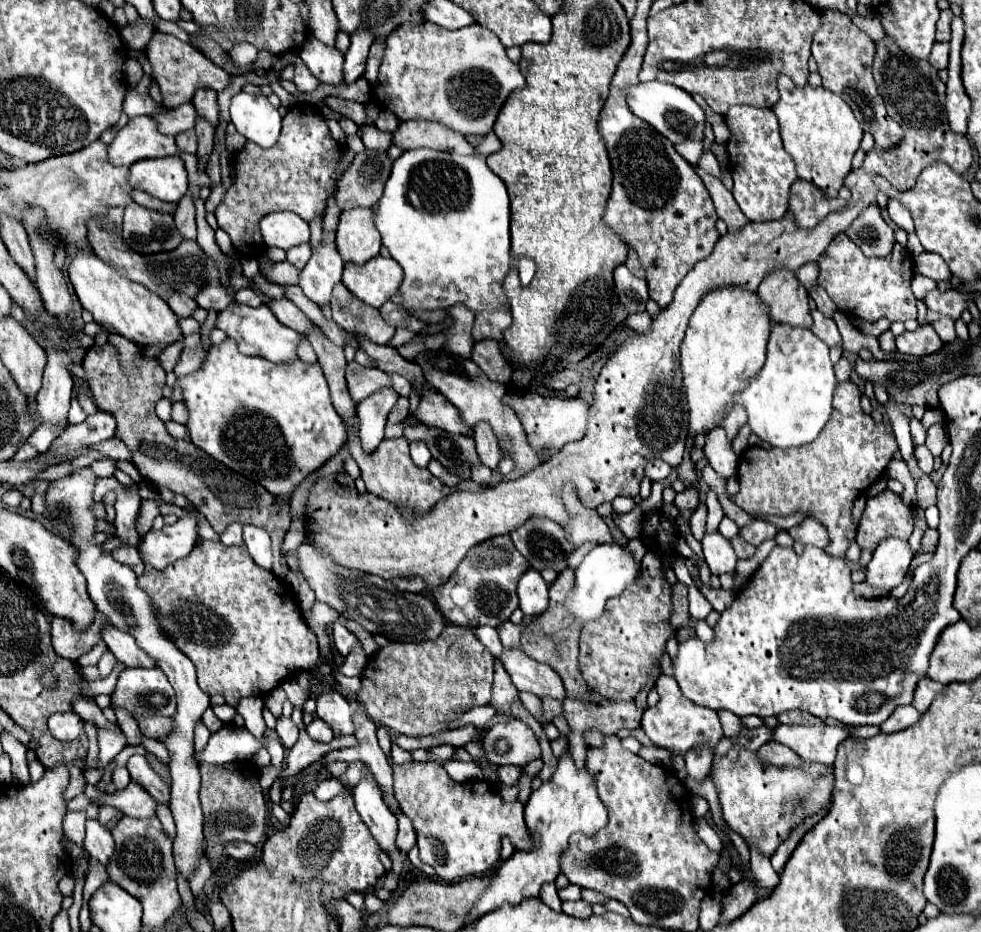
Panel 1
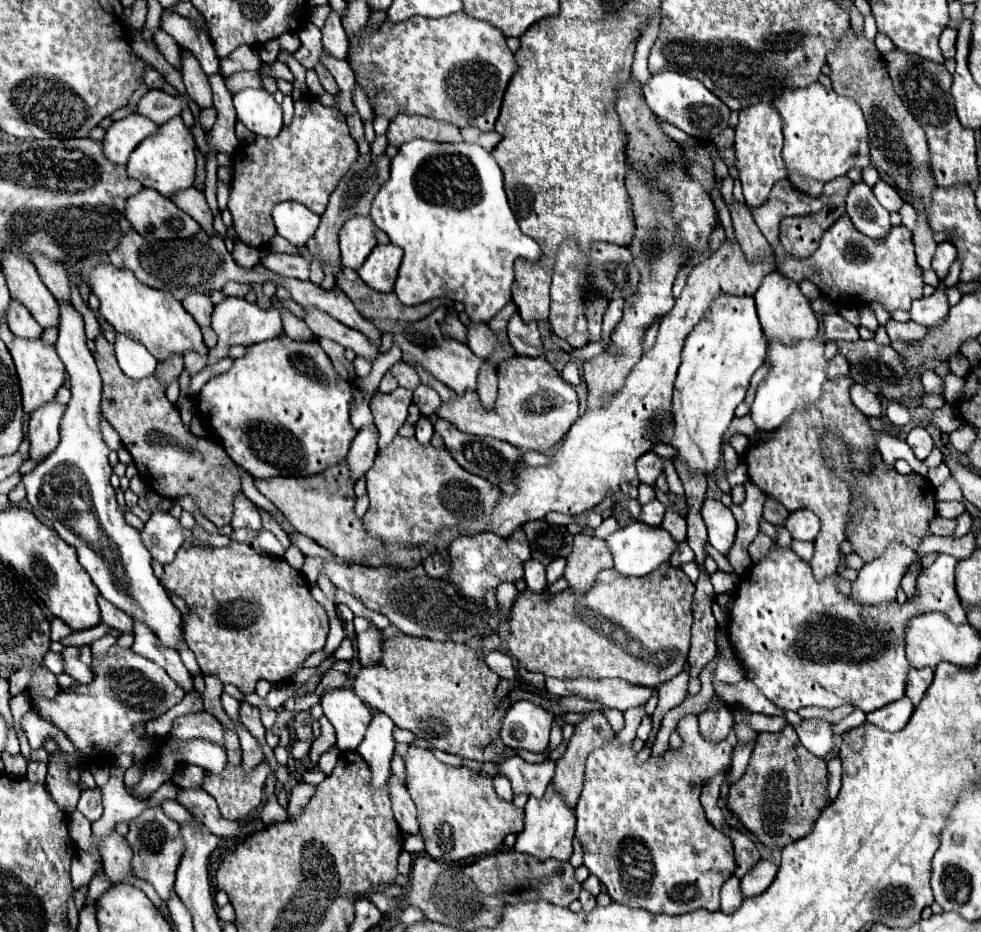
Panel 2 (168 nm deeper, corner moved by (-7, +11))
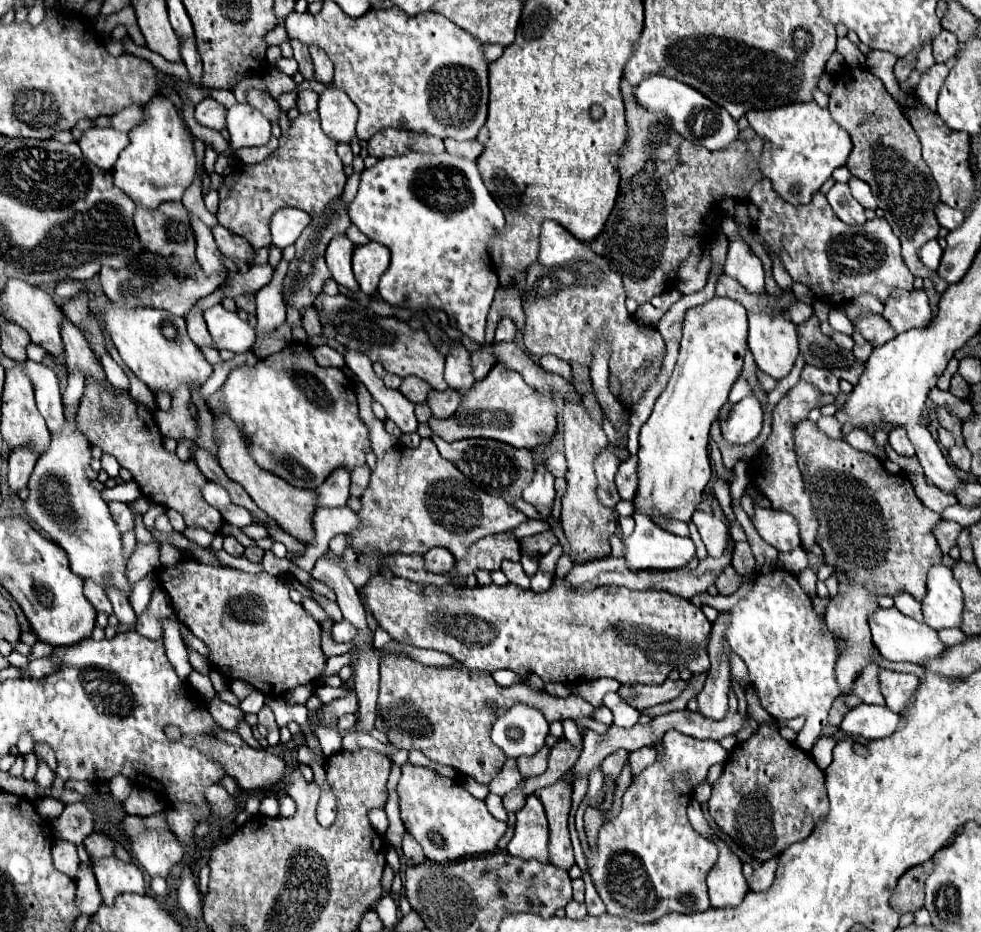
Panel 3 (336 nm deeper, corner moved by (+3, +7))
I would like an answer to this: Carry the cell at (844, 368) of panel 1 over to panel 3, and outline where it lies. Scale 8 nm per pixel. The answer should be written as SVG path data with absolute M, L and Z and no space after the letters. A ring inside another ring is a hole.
M804 366L802 370L802 378L810 384L814 384L818 390L822 390L824 394L838 394L840 388L838 388L838 378L824 370L824 368L816 368L816 366Z

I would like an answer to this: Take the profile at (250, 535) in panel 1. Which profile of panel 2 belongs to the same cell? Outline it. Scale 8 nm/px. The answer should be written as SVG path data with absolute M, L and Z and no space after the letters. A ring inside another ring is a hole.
M242 492L234 496L232 528L250 528L250 530L260 530L262 528L258 508Z

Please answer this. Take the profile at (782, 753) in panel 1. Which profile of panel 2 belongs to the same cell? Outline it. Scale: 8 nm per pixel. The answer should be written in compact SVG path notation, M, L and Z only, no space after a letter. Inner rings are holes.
M786 726L778 734L758 734L748 768L744 776L730 786L726 806L764 846L782 850L812 832L820 812L830 804L826 788L826 760L810 754L800 744L796 730Z

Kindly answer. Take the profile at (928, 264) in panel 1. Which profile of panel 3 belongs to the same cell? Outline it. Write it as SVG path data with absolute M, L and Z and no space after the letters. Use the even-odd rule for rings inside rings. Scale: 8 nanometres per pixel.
M930 240L926 246L922 246L918 256L924 266L928 266L930 270L938 270L940 260L942 260L942 248L940 248L938 240Z

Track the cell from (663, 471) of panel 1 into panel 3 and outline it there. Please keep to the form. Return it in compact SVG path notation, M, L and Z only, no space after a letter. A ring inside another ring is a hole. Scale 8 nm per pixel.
M630 456L628 460L620 464L616 486L622 500L634 500L636 490L638 490L638 458L636 456Z

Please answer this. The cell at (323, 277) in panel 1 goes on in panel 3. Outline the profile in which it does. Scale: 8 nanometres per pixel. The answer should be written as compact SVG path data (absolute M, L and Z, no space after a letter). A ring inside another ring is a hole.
M260 264L260 266L250 266L248 274L236 274L236 278L226 280L226 294L228 298L246 294L246 292L258 292L264 288L274 276L274 268L270 264Z

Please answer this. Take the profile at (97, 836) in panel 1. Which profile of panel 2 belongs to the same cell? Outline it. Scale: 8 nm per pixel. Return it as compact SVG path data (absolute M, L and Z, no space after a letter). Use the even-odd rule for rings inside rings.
M112 832L100 846L102 866L112 884L122 884L126 878L136 876L132 872L132 848L128 848L126 838Z

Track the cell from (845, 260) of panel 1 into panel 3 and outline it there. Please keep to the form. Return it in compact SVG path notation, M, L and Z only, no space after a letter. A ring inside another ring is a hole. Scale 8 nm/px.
M762 178L758 184L754 184L754 188L750 190L750 202L758 208L758 222L756 222L758 236L780 258L782 266L792 276L792 280L808 286L812 294L818 296L822 302L842 306L842 302L846 300L850 302L862 294L872 294L884 304L894 290L906 292L914 290L914 276L910 274L900 256L900 240L896 238L896 234L892 232L890 224L884 218L868 220L864 226L848 226L832 212L826 196L817 192L808 206L792 206L784 202L780 196L776 196L768 178ZM774 232L780 232L778 248L774 248Z

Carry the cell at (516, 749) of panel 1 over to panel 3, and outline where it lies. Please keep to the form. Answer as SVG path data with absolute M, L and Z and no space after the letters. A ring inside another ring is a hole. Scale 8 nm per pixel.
M516 704L512 706L504 716L500 716L492 728L492 742L504 750L506 756L518 758L518 756L534 756L542 746L548 736L548 722L542 716L540 710L534 710L532 706L526 704Z

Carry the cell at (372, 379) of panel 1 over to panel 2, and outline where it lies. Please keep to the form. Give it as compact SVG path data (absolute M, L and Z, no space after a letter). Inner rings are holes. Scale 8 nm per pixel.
M396 362L390 372L398 378L398 384L408 388L408 390L414 390L418 384L420 384L420 378L418 378L418 372L414 366L408 366L406 362Z

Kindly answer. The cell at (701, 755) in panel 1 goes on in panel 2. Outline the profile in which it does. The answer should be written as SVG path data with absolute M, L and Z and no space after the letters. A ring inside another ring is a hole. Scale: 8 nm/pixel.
M720 700L720 708L716 710L708 710L708 712L702 712L698 716L700 720L700 732L706 740L712 740L712 742L720 742L728 736L730 728L734 726L734 718L732 718L732 708Z

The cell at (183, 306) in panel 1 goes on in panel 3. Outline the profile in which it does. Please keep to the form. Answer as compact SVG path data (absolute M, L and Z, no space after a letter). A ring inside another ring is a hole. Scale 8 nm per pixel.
M196 306L188 312L186 324L188 324L188 334L190 334L192 342L196 342L196 346L212 346L210 332L206 328L206 320L204 320L202 312Z

